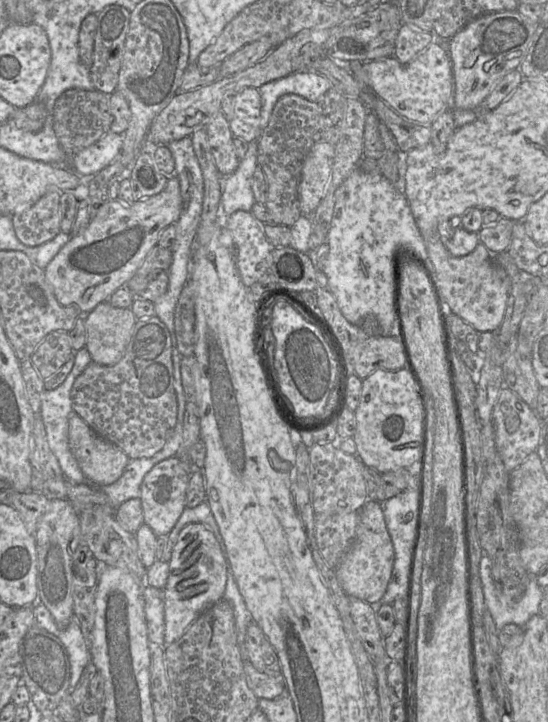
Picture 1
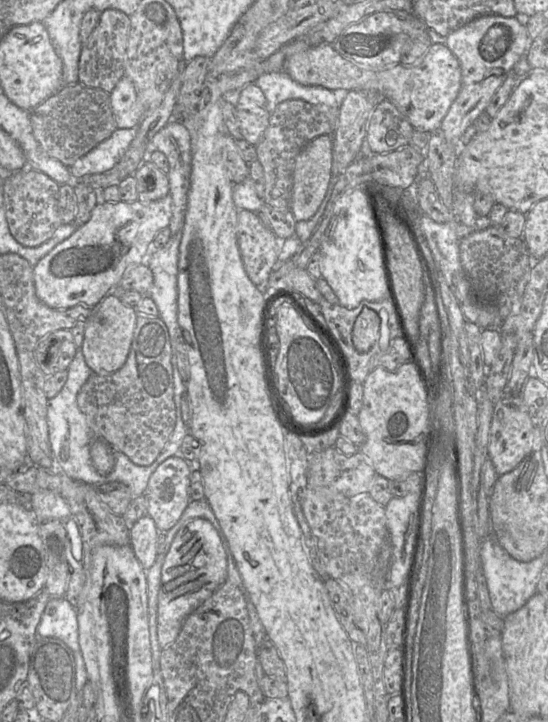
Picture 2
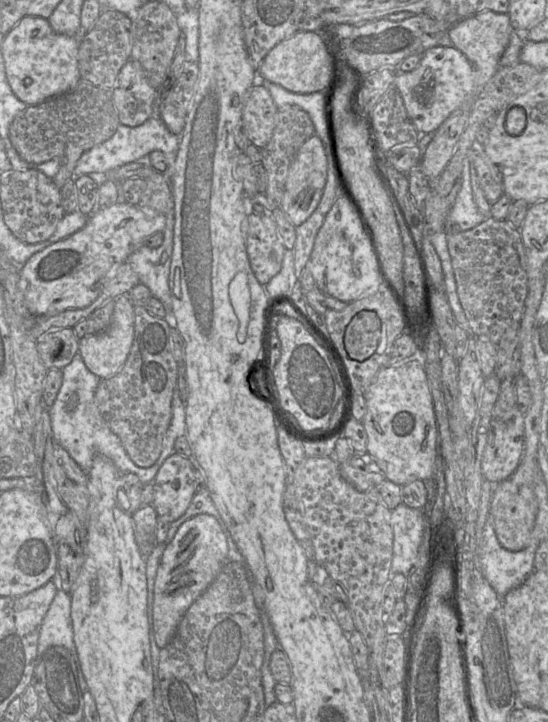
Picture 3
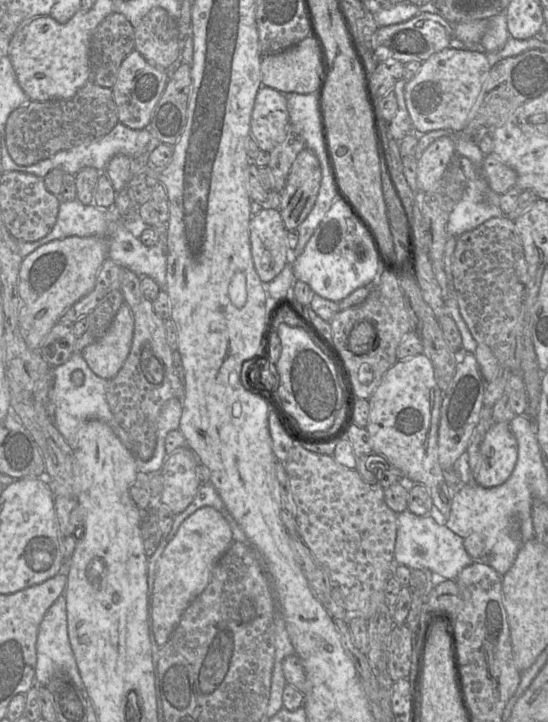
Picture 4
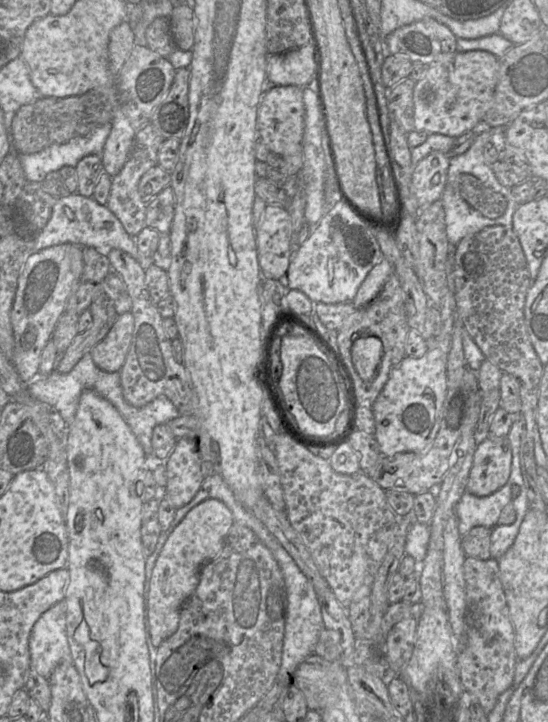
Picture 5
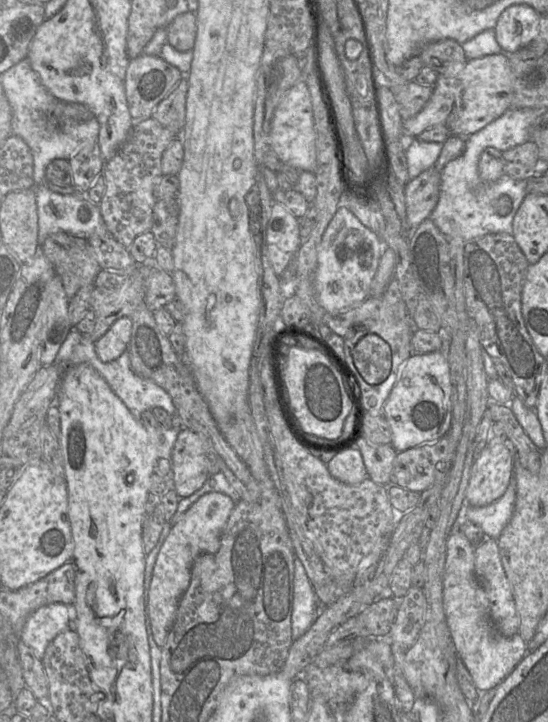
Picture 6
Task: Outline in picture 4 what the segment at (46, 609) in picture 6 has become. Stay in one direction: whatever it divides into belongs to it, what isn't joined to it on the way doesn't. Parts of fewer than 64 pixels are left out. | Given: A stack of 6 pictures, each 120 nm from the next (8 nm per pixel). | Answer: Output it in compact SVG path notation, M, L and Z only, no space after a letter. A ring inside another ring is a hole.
M64 595L59 596L55 600L47 610L39 625L36 640L36 655L35 684L46 686L55 674L67 674L81 691L84 698L88 698L88 692L79 674L76 660L69 642L66 598Z

